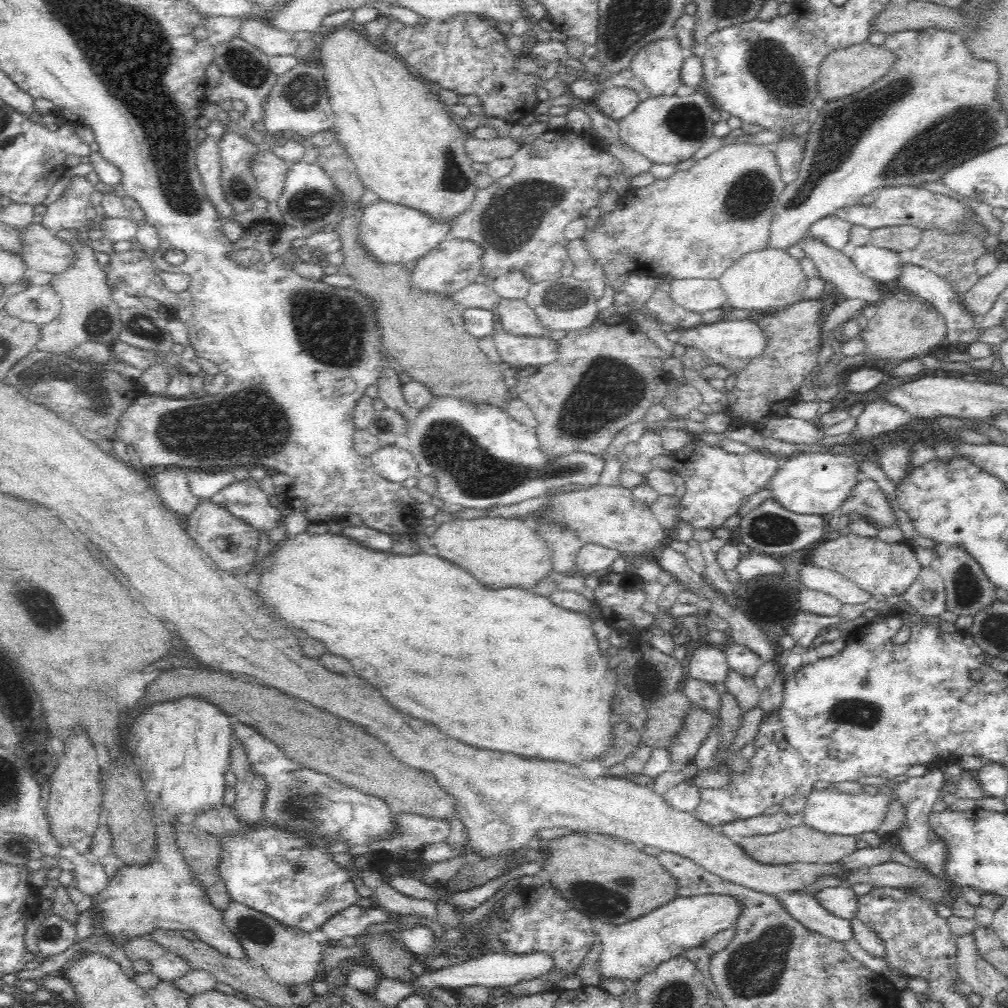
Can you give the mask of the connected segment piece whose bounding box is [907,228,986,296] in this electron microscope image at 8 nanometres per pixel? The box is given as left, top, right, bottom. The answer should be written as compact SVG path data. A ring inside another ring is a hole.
M937 228L922 230L920 242L907 254L910 263L923 266L936 275L945 278L952 287L952 290L962 296L970 290L979 279L975 265L979 256L986 253L983 243L984 238L974 238L967 232L956 232L956 234L946 234Z

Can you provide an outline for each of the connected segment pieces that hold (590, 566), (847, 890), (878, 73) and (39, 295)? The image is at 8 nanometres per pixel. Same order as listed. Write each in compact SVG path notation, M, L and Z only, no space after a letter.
M586 544L576 557L576 568L583 574L601 575L610 570L618 556L620 554L616 550L598 544Z
M848 885L824 888L817 891L816 899L828 914L841 919L852 920L858 912L858 896Z
M869 42L855 44L844 48L828 56L820 66L818 74L818 93L827 102L840 100L846 96L856 94L868 86L872 86L876 80L886 76L890 68L896 63L897 57L894 52L882 46L873 46Z
M50 284L30 285L6 299L5 309L16 319L44 326L59 315L61 302Z

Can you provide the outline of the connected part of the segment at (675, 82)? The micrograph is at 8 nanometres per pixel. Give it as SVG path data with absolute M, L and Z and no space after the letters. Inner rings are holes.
M677 37L662 38L647 44L634 56L631 71L641 80L651 96L674 96L682 86L680 74L685 59Z

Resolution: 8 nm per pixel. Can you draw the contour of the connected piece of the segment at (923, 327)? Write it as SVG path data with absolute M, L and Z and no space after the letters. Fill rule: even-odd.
M887 294L876 304L876 314L868 319L867 326L861 331L865 344L863 354L869 360L863 365L874 365L882 360L922 358L931 348L945 342L946 334L945 318L930 303L915 297L909 301L899 301Z

